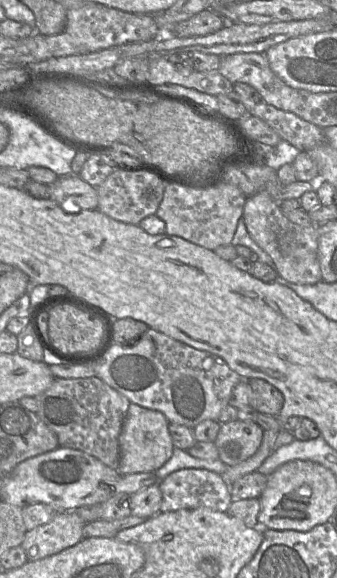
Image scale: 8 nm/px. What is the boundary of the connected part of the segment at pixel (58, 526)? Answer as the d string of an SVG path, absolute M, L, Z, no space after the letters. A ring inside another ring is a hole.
M58 512L45 525L27 531L20 547L25 551L28 561L43 559L80 542L84 538L83 527L85 524L75 512Z

